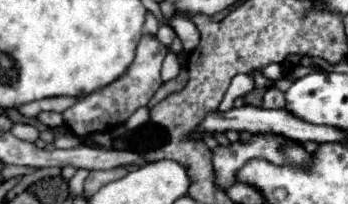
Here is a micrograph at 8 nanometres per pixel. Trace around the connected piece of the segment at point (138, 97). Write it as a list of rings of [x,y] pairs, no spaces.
[[[143,35],[137,45],[135,61],[131,63],[131,67],[127,69],[127,73],[123,77],[119,77],[105,89],[99,89],[91,95],[81,97],[75,105],[65,109],[63,119],[69,125],[69,129],[75,131],[75,135],[83,137],[87,133],[105,131],[105,127],[113,127],[113,125],[127,121],[139,107],[145,107],[149,103],[149,99],[155,95],[155,91],[163,85],[159,71],[161,71],[161,63],[163,63],[165,55],[167,55],[167,47],[161,45],[161,41],[157,37]]]

